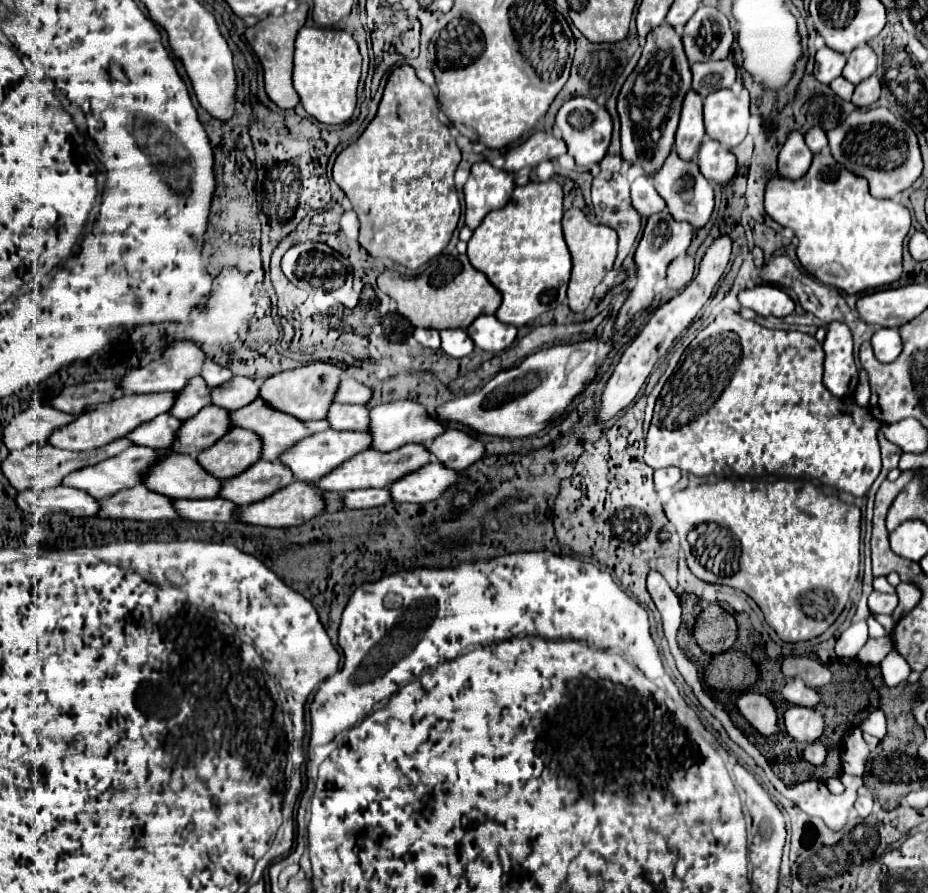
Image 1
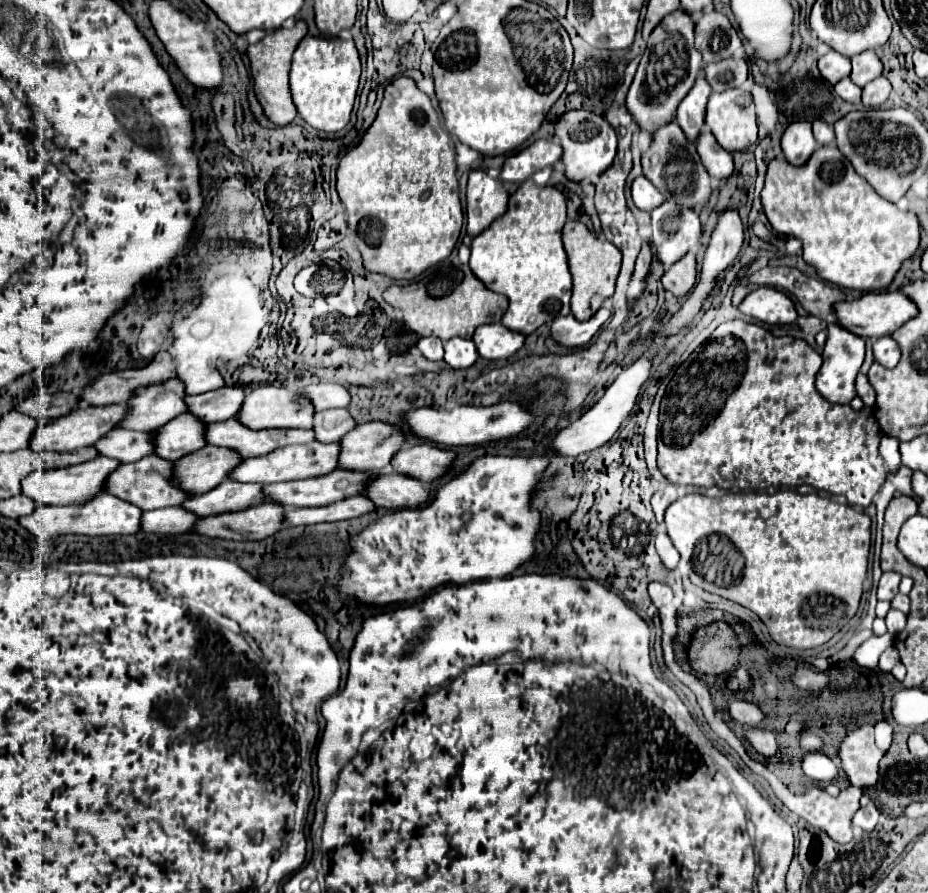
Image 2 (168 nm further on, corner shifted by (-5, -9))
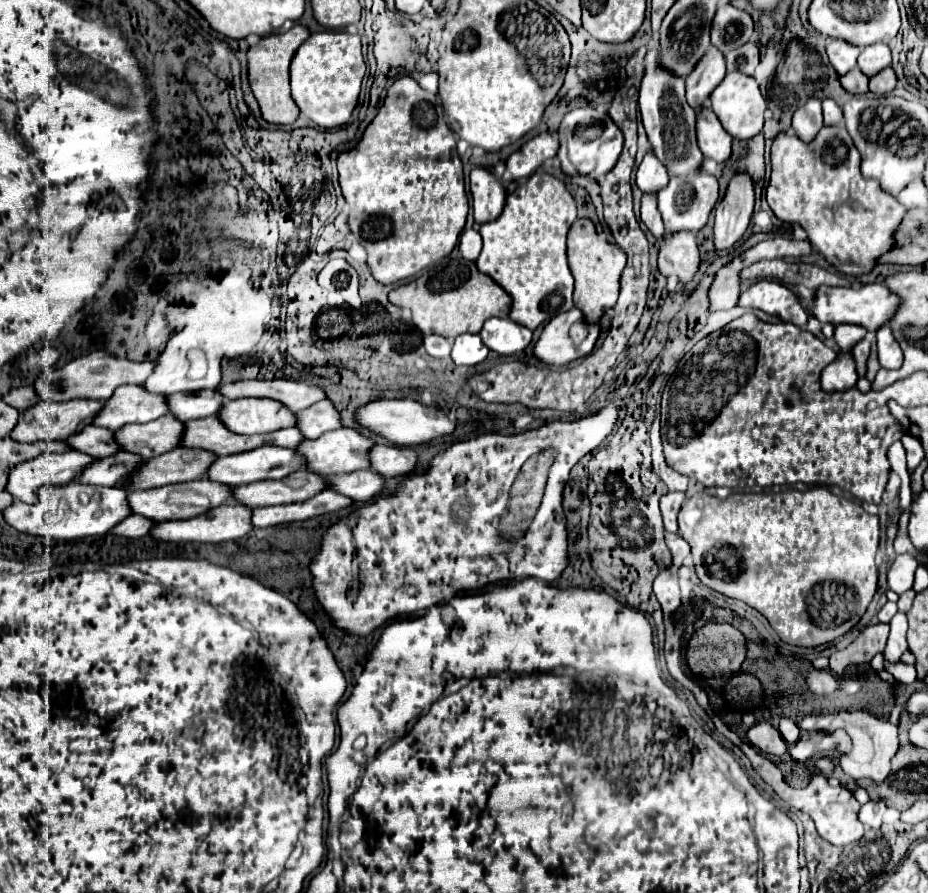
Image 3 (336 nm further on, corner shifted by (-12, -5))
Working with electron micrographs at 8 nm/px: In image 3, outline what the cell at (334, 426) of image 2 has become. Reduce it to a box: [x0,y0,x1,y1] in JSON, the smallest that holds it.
[296,400,340,438]

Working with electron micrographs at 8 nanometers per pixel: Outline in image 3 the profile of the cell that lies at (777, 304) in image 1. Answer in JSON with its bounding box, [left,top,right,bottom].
[738,280,808,328]

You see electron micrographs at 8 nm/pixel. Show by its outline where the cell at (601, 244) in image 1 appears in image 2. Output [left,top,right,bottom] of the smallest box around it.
[563,220,621,320]

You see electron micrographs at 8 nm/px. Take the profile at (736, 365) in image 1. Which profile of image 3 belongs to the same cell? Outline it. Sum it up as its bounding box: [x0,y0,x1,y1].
[660,314,902,504]

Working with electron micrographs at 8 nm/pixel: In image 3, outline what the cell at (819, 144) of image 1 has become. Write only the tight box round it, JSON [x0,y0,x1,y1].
[822,98,844,126]

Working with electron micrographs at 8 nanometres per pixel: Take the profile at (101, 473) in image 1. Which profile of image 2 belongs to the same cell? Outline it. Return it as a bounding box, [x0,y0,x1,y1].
[23,456,121,506]

